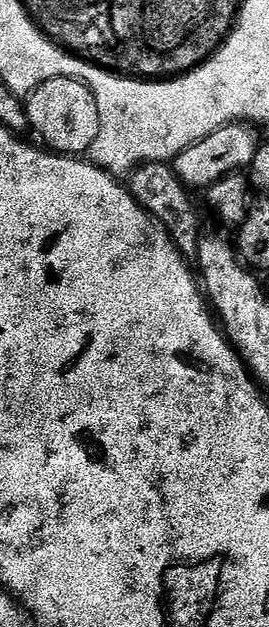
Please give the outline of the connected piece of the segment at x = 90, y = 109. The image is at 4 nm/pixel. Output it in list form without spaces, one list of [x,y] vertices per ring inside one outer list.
[[[56,77],[40,84],[33,93],[27,95],[25,101],[27,118],[30,128],[40,134],[40,139],[53,153],[69,154],[71,156],[85,155],[99,135],[100,116],[96,106],[95,94],[89,85],[78,78]]]

